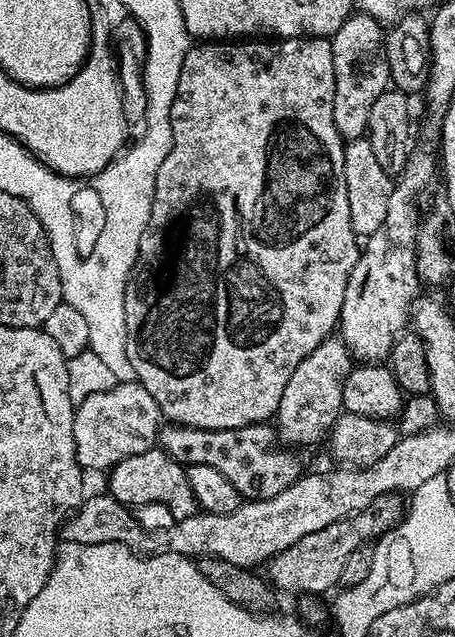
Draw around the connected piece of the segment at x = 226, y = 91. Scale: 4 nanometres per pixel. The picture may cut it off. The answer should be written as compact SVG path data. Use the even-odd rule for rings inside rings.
M327 37L203 41L187 50L171 106L171 148L155 174L149 221L139 242L139 256L125 293L129 365L133 365L137 382L149 389L153 401L157 401L164 420L209 431L268 422L276 414L285 385L289 377L293 377L293 369L297 369L321 341L332 338L345 301L345 289L361 250L360 244L355 244L357 236L349 221L349 193L345 189L343 168L345 140L337 133L333 121L334 92L333 49Z

